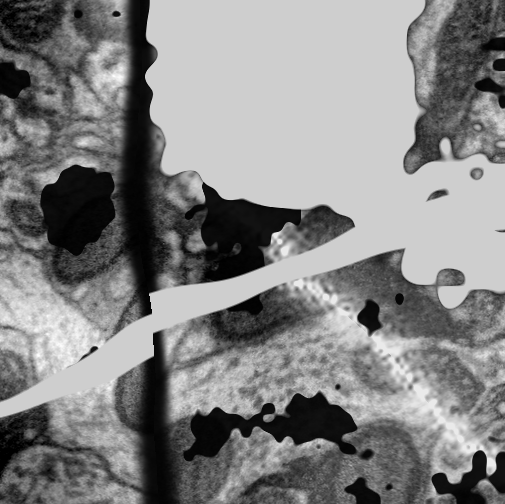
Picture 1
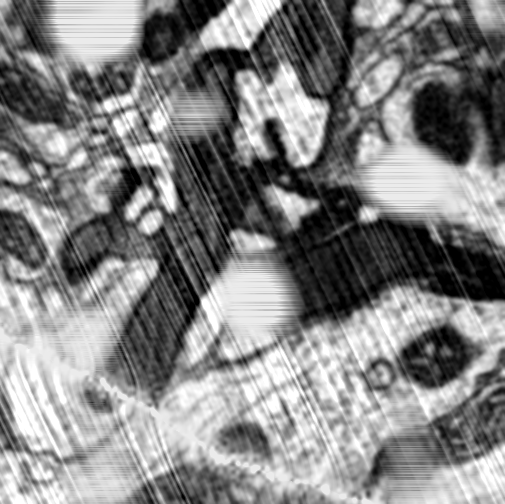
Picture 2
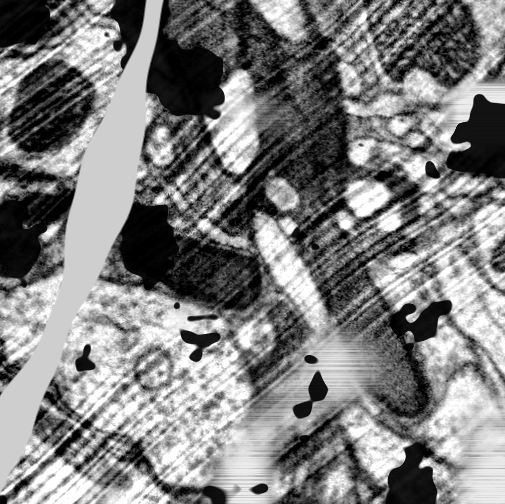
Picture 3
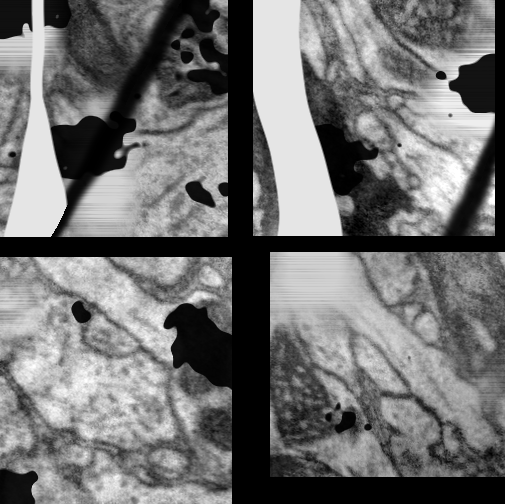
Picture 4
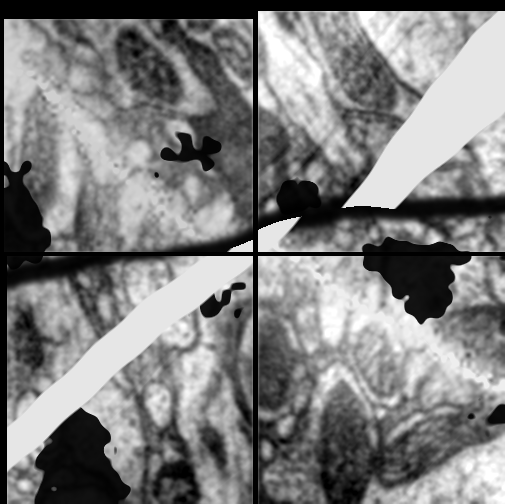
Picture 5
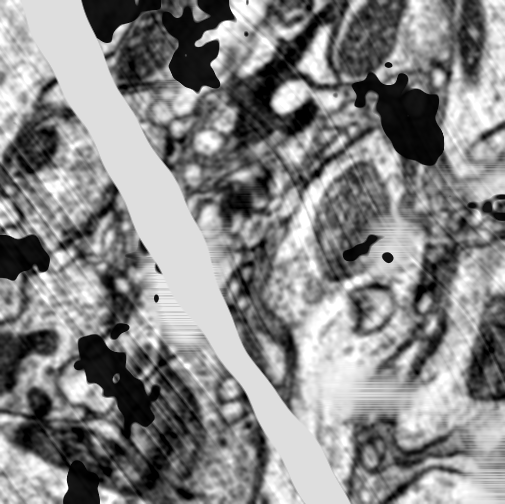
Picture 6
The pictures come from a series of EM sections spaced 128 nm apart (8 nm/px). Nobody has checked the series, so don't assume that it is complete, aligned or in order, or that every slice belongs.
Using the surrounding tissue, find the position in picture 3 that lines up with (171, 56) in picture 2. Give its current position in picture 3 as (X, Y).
(361, 59)

